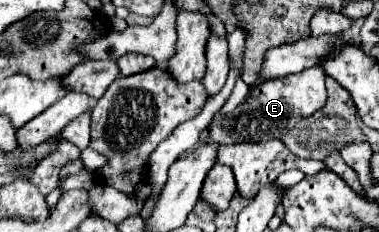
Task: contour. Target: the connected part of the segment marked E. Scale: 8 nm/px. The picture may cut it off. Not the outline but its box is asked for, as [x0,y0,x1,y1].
[209,66,327,144]

